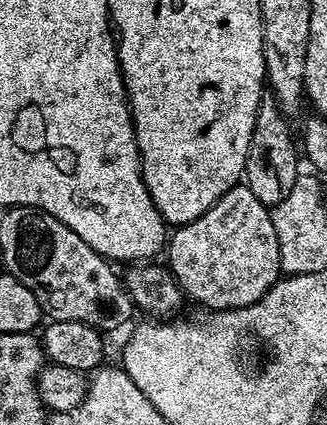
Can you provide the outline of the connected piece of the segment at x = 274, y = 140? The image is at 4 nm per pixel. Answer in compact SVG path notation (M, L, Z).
M271 95L262 96L257 114L255 115L255 127L249 144L249 154L245 160L244 184L267 207L275 206L283 202L291 192L291 187L299 174L297 157L299 161L299 149L295 144L295 133L289 130L290 118L279 107L279 103Z

